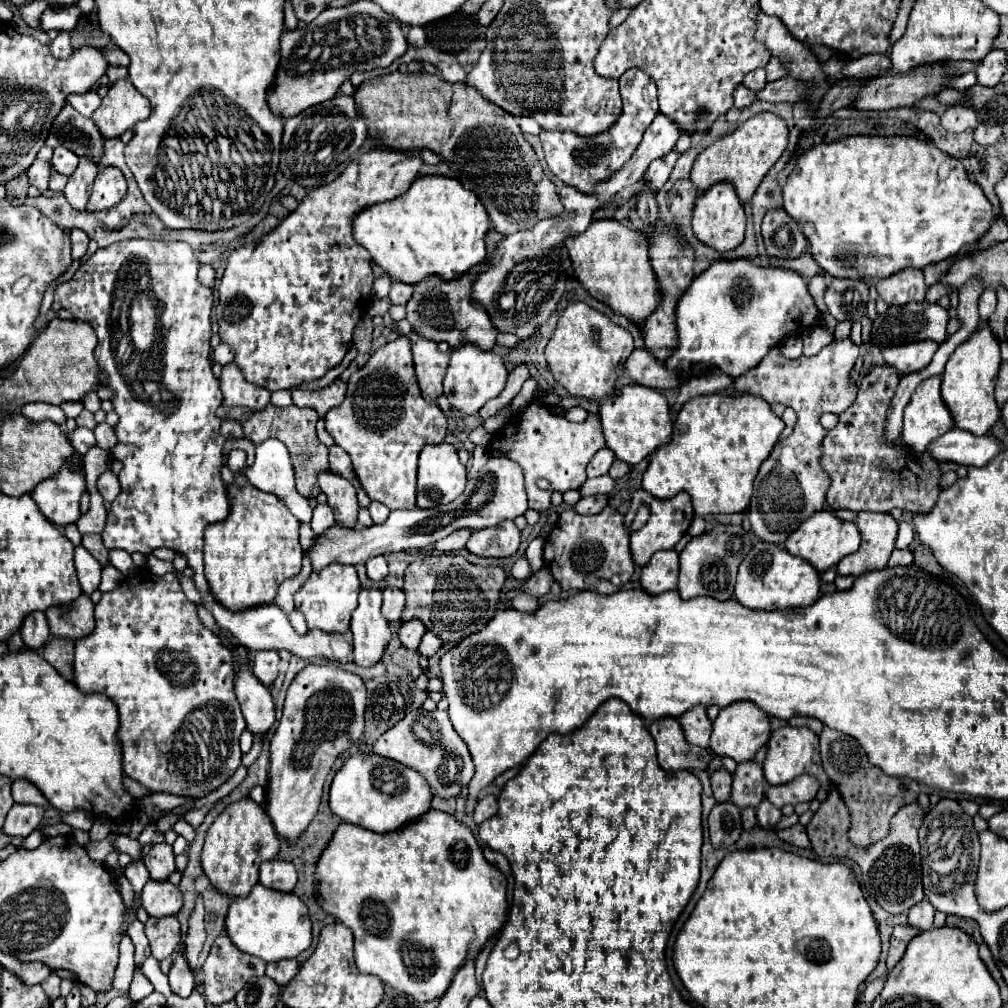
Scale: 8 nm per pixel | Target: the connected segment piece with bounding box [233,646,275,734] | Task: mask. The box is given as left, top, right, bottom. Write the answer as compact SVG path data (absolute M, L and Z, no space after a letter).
M235 646L235 658L239 664L239 670L235 672L233 680L233 692L237 702L241 704L241 712L245 716L247 728L255 734L265 734L273 722L275 722L275 706L267 692L267 688L257 680L257 676L251 672L247 648Z

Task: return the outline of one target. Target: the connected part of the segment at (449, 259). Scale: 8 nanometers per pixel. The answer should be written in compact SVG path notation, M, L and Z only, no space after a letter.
M417 176L403 196L363 208L355 218L353 236L393 280L415 284L429 274L453 280L483 262L487 256L485 234L489 226L485 206L459 180Z

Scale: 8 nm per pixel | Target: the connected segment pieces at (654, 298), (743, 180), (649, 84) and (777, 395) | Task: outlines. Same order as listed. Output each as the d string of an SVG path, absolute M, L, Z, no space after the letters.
M593 220L591 226L565 240L577 280L599 302L611 306L635 324L641 324L651 310L657 308L659 290L653 268L649 264L647 238L619 220Z
M759 112L753 118L745 120L735 132L719 138L709 148L705 148L691 170L691 180L699 190L707 190L715 182L731 182L737 190L741 202L749 202L765 178L765 174L773 168L773 164L781 158L787 148L789 128L783 118L773 112Z
M639 68L627 70L619 78L619 88L623 101L623 114L609 132L593 136L593 138L581 138L581 136L575 136L573 132L547 132L547 130L541 130L539 134L549 172L553 172L559 180L563 180L565 184L581 192L593 192L595 182L609 178L633 156L633 152L637 150L641 142L643 132L647 130L647 126L659 112L655 82L643 70Z
M849 338L825 346L815 356L799 356L797 360L783 360L779 346L749 372L737 376L733 388L739 392L753 392L763 396L767 402L781 402L791 406L797 414L793 434L785 440L779 440L769 458L761 464L759 474L753 484L753 498L749 504L749 522L755 536L763 542L785 544L791 532L799 524L825 508L825 492L829 486L827 474L819 468L819 444L825 436L825 430L819 424L821 412L843 412L855 400L857 386L849 384L849 372L859 356L859 346Z

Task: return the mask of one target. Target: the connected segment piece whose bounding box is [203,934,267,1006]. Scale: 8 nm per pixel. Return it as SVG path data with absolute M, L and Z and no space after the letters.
M221 934L213 942L211 952L203 964L203 986L207 1000L215 1006L233 1000L247 980L265 974L265 966L267 964L263 960L239 952L239 948L235 948L235 944L231 944L231 940Z

